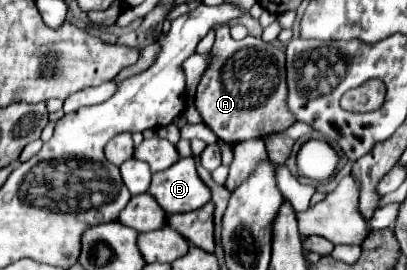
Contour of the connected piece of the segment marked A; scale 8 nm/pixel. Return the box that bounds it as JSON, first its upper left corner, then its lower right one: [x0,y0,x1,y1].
[196,27,296,143]

